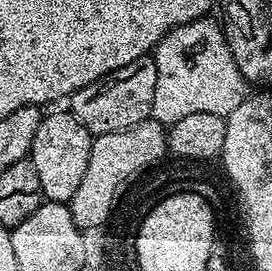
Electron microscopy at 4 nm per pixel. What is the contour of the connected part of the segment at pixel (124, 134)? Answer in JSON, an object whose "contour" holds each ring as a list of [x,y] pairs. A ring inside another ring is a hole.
{"contour":[[[151,117],[143,119],[138,125],[130,125],[130,129],[93,138],[90,165],[86,165],[82,185],[78,185],[70,204],[74,221],[81,229],[90,226],[104,227],[113,218],[113,212],[124,195],[123,191],[143,171],[152,171],[162,159],[167,139],[165,124]]]}

